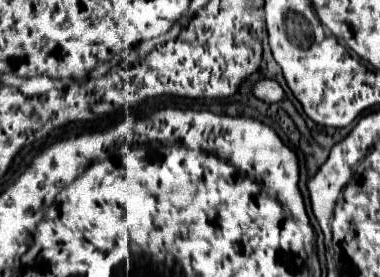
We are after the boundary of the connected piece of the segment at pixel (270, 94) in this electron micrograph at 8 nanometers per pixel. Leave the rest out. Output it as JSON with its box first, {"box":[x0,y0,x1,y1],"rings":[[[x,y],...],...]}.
{"box":[253,78,283,102],"rings":[[[261,78],[259,82],[255,82],[253,86],[253,94],[263,100],[263,102],[281,102],[283,98],[283,88],[269,78]]]}

